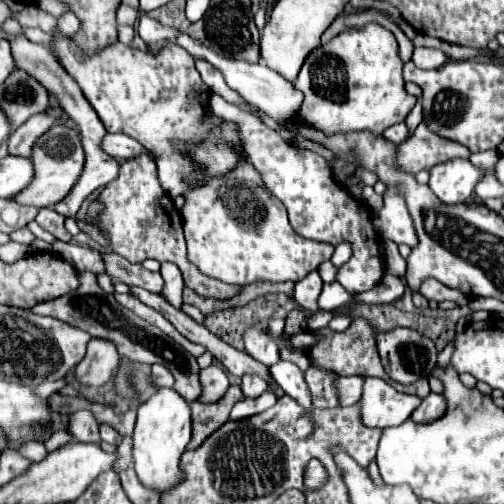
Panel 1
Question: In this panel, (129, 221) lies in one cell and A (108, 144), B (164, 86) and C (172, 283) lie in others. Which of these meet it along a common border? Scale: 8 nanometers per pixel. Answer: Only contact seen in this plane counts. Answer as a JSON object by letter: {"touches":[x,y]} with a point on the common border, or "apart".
{"A":{"touches":[134,156]},"B":{"touches":[195,264]},"C":{"touches":[177,268]}}

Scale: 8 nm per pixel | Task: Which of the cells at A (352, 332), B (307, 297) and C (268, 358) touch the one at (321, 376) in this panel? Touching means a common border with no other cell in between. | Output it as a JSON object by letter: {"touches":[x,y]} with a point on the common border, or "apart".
{"A":{"touches":[325,369]},"B":"apart","C":"apart"}

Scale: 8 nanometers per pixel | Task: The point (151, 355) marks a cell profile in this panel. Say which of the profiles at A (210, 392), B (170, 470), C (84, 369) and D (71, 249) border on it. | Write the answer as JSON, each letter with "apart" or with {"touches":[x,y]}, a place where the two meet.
{"A":{"touches":[200,383]},"B":{"touches":[180,394]},"C":{"touches":[110,343]},"D":{"touches":[89,270]}}

